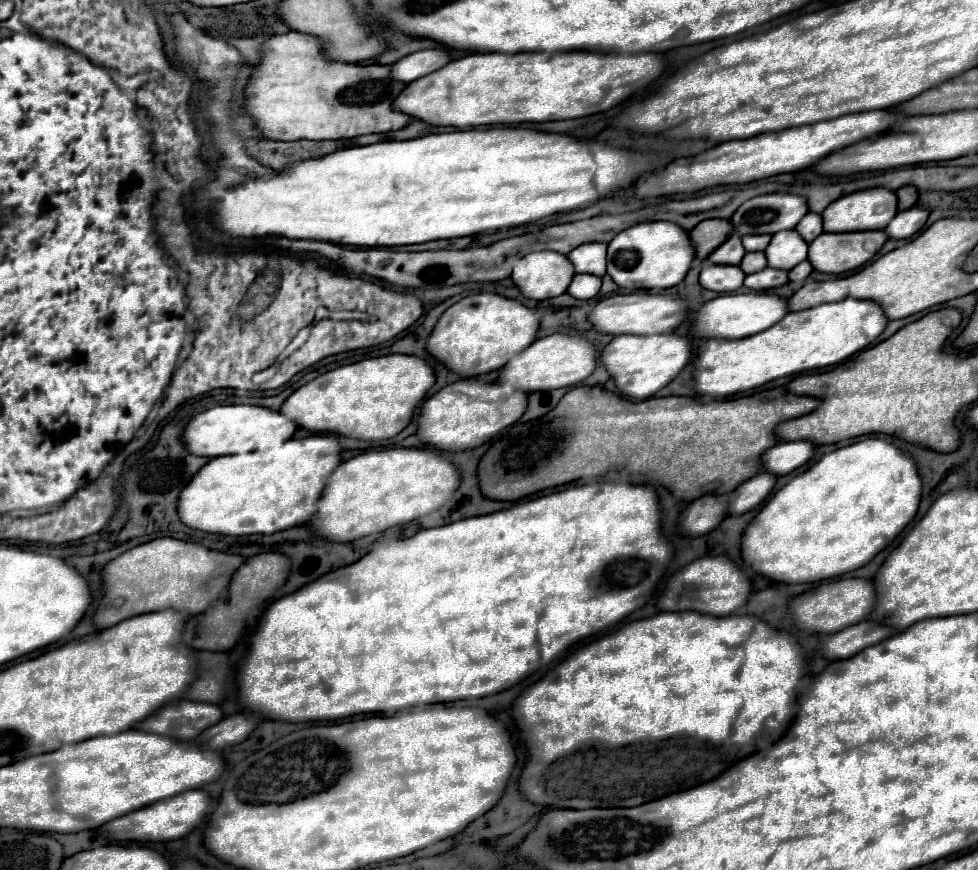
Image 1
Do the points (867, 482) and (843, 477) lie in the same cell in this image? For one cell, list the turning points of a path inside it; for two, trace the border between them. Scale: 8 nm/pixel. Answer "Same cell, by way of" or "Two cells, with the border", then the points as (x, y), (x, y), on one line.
Same cell, by way of (842, 482)

